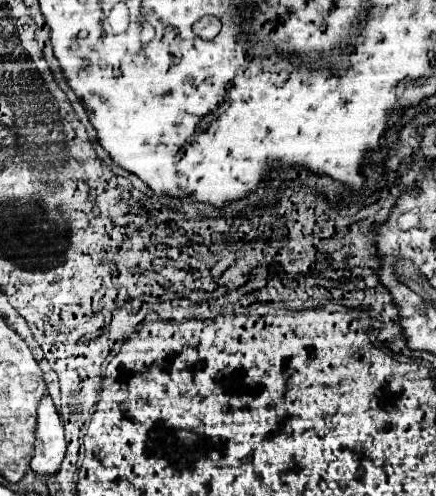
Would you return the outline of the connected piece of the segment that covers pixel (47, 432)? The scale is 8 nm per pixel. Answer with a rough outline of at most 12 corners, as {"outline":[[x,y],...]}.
{"outline":[[51,396],[39,404],[31,468],[55,476],[65,458],[63,422]]}

